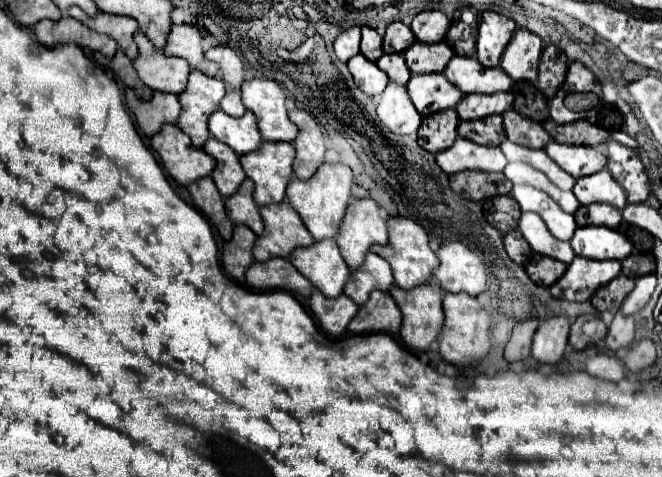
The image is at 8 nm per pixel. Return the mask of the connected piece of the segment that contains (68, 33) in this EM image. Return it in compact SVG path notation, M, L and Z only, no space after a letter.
M61 17L57 21L43 19L35 25L35 37L45 47L55 47L61 43L75 43L79 47L89 47L93 51L101 51L105 57L113 57L117 43L109 35L101 35L85 27L73 17Z

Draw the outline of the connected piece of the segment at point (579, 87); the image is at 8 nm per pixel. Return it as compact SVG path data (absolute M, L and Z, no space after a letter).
M575 61L575 63L569 65L567 79L565 79L565 85L563 85L565 91L569 91L569 93L593 91L593 85L595 85L595 75L583 63Z

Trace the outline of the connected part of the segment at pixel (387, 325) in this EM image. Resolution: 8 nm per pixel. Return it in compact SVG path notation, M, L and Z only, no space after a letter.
M371 291L365 305L347 325L349 333L397 333L401 325L401 311L393 297L383 291Z

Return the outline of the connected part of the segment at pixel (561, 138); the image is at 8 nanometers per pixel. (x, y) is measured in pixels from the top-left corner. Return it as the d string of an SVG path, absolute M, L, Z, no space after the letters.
M547 119L543 123L543 127L547 129L547 133L551 135L553 141L557 143L571 143L571 145L591 145L597 147L603 141L609 139L609 133L591 125L587 119L579 119L575 123L567 123L567 125L557 125L555 121Z

